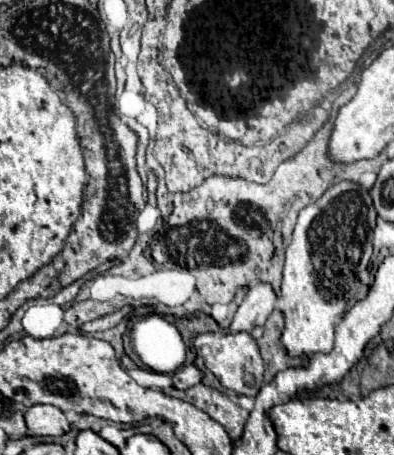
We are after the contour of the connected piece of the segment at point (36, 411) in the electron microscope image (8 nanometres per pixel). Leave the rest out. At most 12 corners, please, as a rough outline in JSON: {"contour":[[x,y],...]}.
{"contour":[[31,406],[25,422],[35,436],[63,436],[71,424],[55,406]]}

